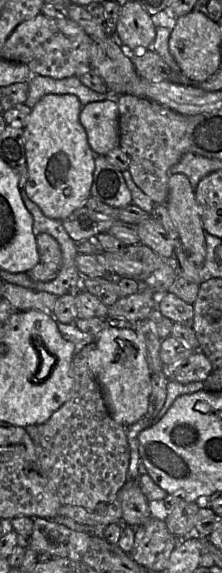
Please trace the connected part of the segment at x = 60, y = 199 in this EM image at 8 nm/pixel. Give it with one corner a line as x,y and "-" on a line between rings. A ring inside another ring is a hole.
47,94
32,108
24,127
28,168
25,192
52,219
64,220
91,196
96,154
79,120
82,104
73,94

